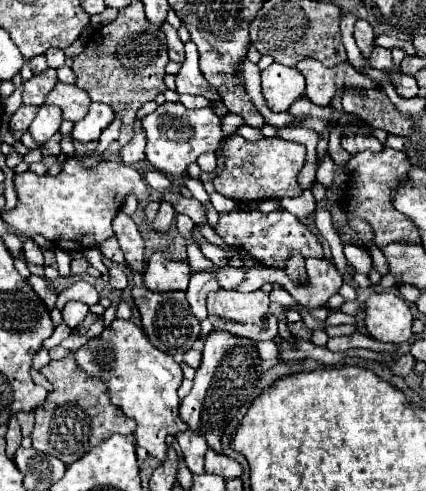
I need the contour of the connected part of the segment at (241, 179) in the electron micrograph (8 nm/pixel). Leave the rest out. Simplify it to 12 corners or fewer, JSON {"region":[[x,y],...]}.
{"region":[[223,144],[215,190],[235,202],[295,198],[305,146]]}

